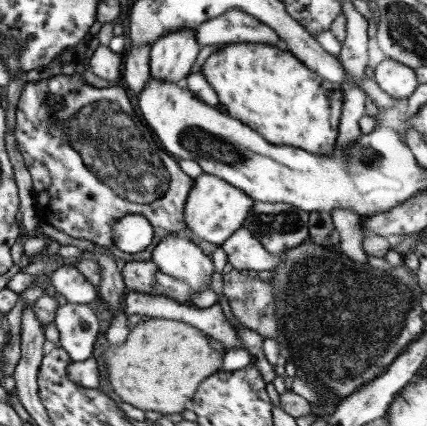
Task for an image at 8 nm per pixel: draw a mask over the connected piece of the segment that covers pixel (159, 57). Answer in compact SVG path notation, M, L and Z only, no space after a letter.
M181 29L155 41L150 51L150 77L173 83L185 81L202 49L195 35L197 29Z

